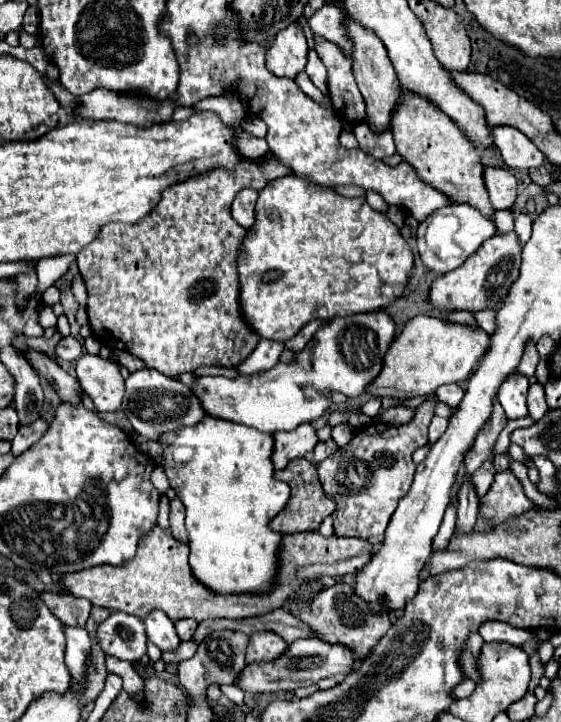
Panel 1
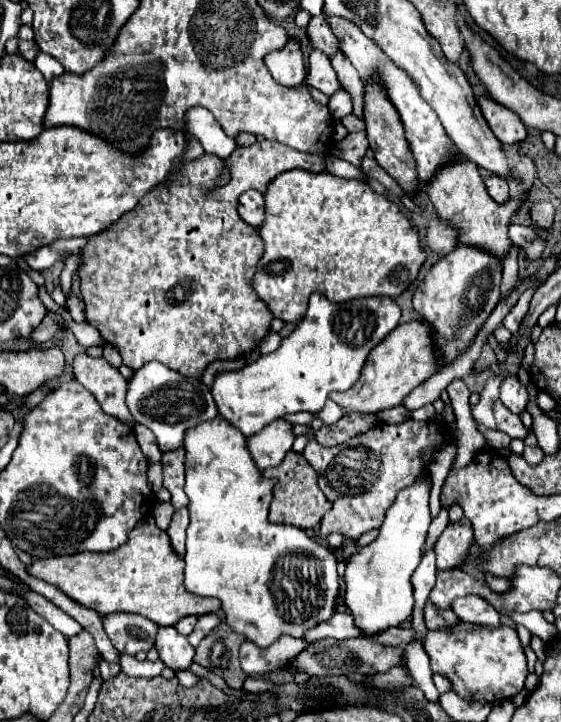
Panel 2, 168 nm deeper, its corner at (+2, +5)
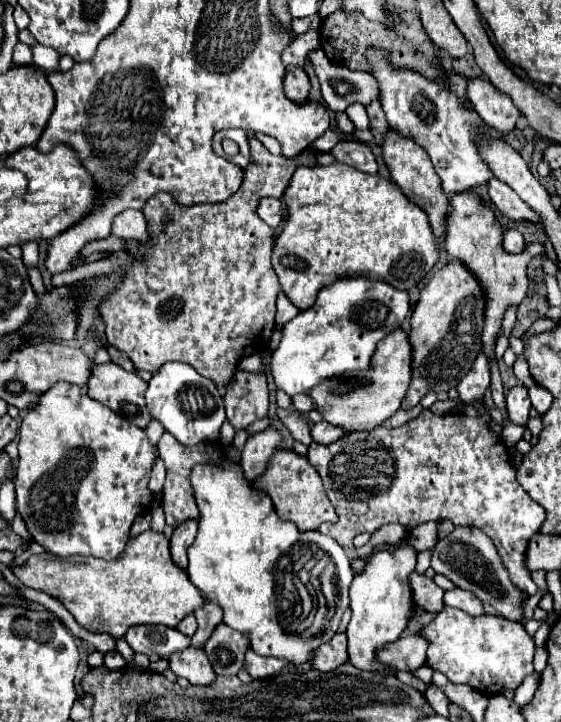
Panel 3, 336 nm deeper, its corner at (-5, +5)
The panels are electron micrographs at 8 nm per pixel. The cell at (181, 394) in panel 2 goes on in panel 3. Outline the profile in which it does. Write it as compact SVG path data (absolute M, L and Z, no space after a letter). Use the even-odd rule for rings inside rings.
M165 362L153 374L145 392L145 402L151 416L185 446L217 440L221 424L227 420L225 404L217 392L217 386L209 378L203 378L199 372L195 372L189 364L181 362Z

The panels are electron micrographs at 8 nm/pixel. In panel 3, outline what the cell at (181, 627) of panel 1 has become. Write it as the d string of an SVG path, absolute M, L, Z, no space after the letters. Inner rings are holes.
M189 614L187 618L183 618L183 620L179 622L177 630L179 630L179 632L183 632L185 636L193 636L193 634L195 634L195 630L197 630L197 620L195 620L195 616L193 616L193 614Z

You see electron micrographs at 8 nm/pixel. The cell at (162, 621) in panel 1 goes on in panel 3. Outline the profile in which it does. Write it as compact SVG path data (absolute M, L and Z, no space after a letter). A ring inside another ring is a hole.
M189 646L187 650L179 650L179 654L171 654L171 658L167 658L167 662L169 662L169 668L177 676L187 678L191 684L205 686L215 680L211 662L201 648Z

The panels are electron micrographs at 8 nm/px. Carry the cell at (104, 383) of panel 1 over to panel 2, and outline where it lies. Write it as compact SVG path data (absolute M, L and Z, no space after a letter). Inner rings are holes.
M78 354L74 358L76 380L98 400L102 410L120 422L134 424L134 418L126 406L128 380L110 366L104 358L90 358L88 354Z

